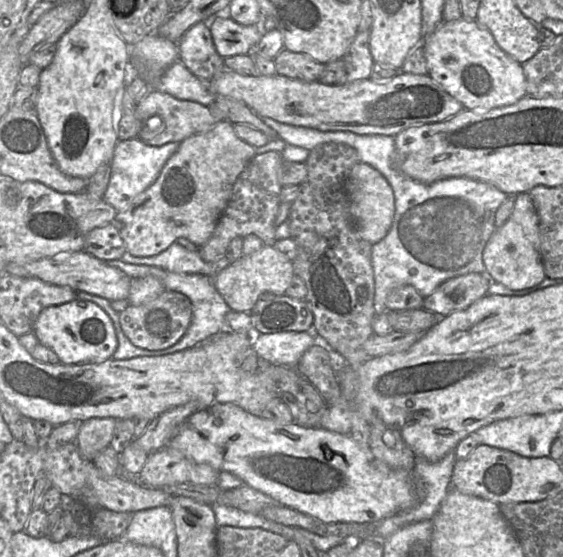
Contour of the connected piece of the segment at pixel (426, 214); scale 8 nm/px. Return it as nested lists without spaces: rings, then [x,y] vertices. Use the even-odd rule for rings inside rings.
[[[270,117],[260,118],[278,133],[279,138],[255,147],[255,154],[281,153],[287,144],[310,151],[323,143],[343,143],[353,147],[360,162],[378,170],[390,184],[395,199],[393,222],[387,235],[372,244],[376,314],[387,311],[386,298],[395,287],[410,285],[425,298],[450,278],[472,272],[485,273],[483,250],[496,229],[496,211],[510,197],[508,194],[489,183],[468,177],[450,177],[427,184],[404,175],[394,163],[394,136],[321,131],[282,123]]]

